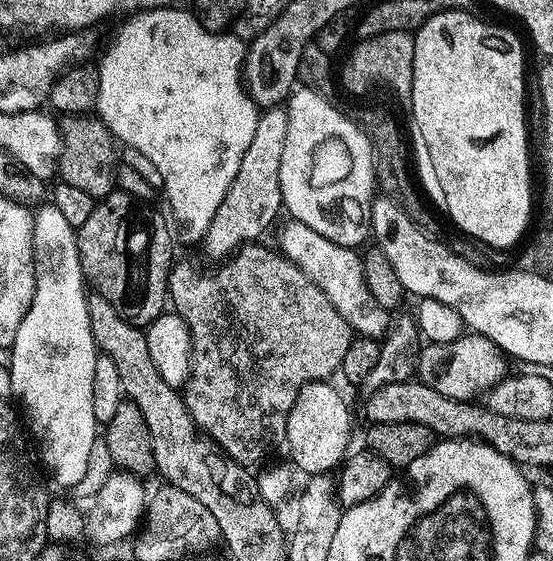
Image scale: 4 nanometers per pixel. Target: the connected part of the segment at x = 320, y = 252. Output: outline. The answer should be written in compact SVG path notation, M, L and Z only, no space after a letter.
M292 219L286 222L277 237L278 243L276 242L280 252L285 254L287 260L294 261L303 271L303 275L307 275L307 279L311 279L311 283L315 283L319 291L323 291L323 295L331 299L331 307L335 307L335 311L339 311L339 315L343 315L343 319L347 319L349 326L360 336L384 338L391 324L391 313L375 303L371 291L367 291L365 276L361 271L362 254L357 249L331 243L331 239L319 235L319 231L311 231L307 223Z

